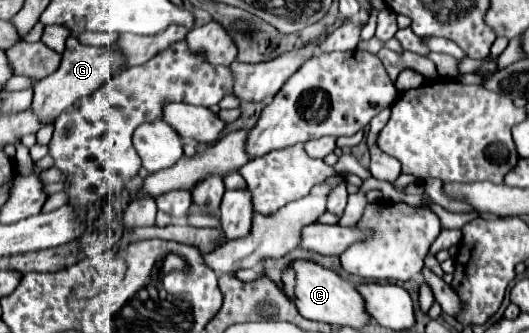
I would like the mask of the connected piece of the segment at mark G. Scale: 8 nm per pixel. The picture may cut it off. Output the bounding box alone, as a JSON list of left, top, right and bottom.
[30,37,124,125]

